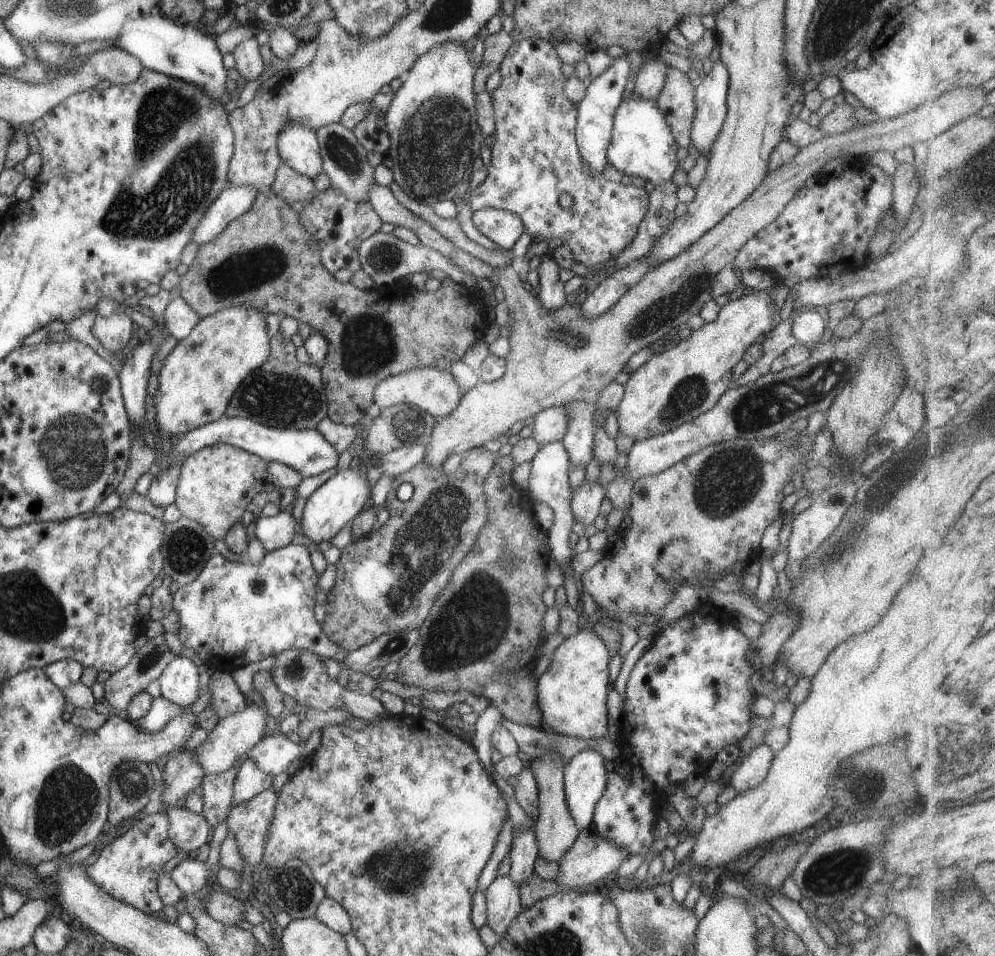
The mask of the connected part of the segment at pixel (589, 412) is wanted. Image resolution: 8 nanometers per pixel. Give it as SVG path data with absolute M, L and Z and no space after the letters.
M571 400L563 405L565 414L569 418L565 434L561 438L562 445L569 457L569 471L574 469L585 469L585 466L593 458L593 407Z

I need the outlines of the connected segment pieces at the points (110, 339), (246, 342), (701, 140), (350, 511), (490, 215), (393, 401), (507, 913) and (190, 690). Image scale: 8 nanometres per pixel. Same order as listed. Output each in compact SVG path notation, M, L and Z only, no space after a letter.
M122 306L111 316L96 315L91 326L91 334L97 338L103 348L115 354L123 346L127 346L131 336L131 319L122 312Z
M231 306L215 314L204 316L193 326L191 332L177 342L173 350L163 360L158 374L158 386L152 395L155 408L155 425L161 438L183 436L188 430L199 428L224 415L225 407L239 383L262 362L270 350L265 315L249 306Z
M721 60L712 63L711 70L694 87L694 114L690 143L707 156L715 136L719 134L726 113L728 74Z
M339 470L327 478L321 486L315 488L305 499L301 516L301 532L309 538L309 544L318 547L321 542L327 542L335 536L341 527L352 520L361 511L365 500L370 497L369 482L357 470Z
M481 208L471 215L473 226L498 249L510 250L524 232L522 220L503 209Z
M433 367L412 368L394 374L385 378L383 382L379 382L373 390L373 402L380 409L406 404L416 406L433 418L438 416L441 418L449 414L458 405L461 397L461 390L459 390L457 382L453 380L453 376L448 369L439 370L439 368Z
M505 876L495 877L493 882L484 890L486 904L486 924L501 936L509 922L521 912L519 905L519 888L513 880Z
M178 655L156 678L160 696L181 707L189 706L197 698L199 670L188 658Z

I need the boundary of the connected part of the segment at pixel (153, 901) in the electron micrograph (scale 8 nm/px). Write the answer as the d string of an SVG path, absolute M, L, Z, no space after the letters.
M157 812L144 815L125 834L107 844L95 862L85 868L85 874L110 897L140 910L143 914L154 914L163 908L157 894L156 880L163 873L165 863L175 856L176 848L167 836L167 815Z

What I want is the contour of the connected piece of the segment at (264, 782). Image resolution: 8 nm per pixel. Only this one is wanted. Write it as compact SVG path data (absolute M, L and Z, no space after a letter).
M242 758L236 766L231 806L235 806L237 802L245 802L259 792L271 788L271 780L272 776L259 770L253 760Z

